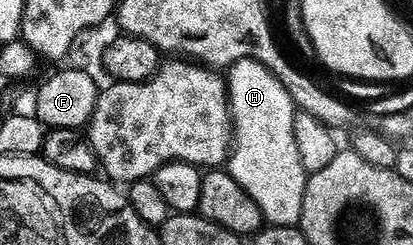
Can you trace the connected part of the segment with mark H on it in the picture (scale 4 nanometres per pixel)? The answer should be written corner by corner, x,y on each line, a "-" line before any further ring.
241,60
236,62
228,72
228,87
230,89
230,115
234,118
234,146
228,161
232,175
256,198
263,217
271,225
289,228
297,225
302,218
302,203
306,193
308,173
298,160
297,148
294,145
294,118
296,109
294,100
284,90
281,82
258,63
257,60

